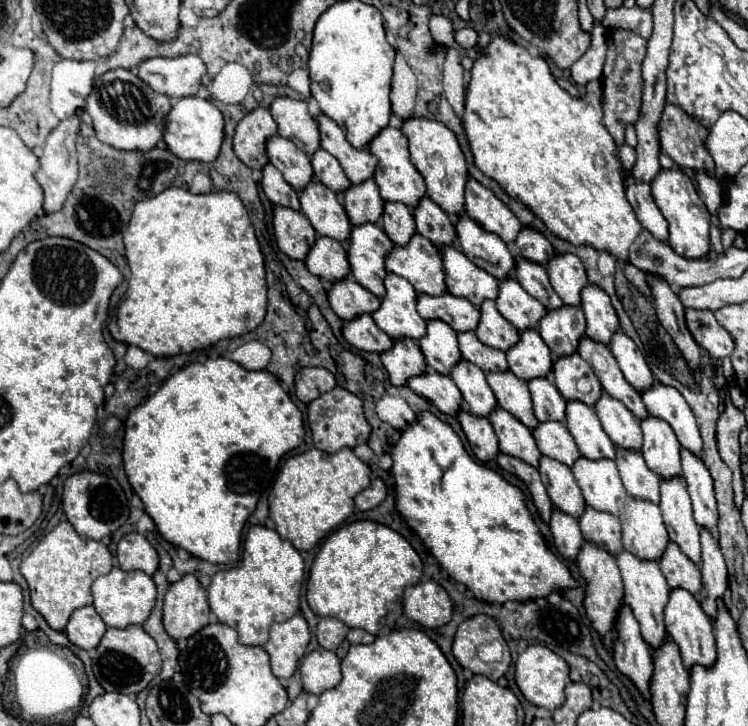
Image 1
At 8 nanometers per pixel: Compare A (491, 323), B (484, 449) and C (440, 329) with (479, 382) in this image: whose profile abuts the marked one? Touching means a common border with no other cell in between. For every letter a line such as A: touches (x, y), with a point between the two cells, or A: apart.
A: apart
B: touches (474, 414)
C: touches (454, 365)

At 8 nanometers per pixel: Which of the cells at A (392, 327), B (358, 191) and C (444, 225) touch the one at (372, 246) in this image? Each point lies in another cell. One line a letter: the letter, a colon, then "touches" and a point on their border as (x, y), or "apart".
A: touches (384, 286)
B: touches (365, 222)
C: apart

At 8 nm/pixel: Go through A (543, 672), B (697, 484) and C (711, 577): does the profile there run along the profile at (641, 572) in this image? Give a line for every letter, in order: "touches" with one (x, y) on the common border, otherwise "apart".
A: apart
B: apart
C: apart

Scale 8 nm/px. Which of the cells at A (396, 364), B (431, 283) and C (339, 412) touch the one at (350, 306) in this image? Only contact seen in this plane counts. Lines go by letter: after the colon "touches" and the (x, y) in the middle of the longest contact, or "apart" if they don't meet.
A: apart
B: apart
C: apart

